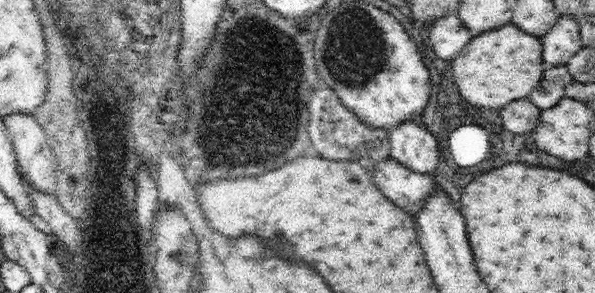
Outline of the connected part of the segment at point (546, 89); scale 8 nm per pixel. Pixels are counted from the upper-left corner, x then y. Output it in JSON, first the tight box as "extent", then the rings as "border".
{"extent":[528,65,574,110],"border":[[[566,65],[547,69],[538,88],[528,96],[532,104],[538,104],[540,110],[552,108],[566,97],[566,89],[574,82]]]}

